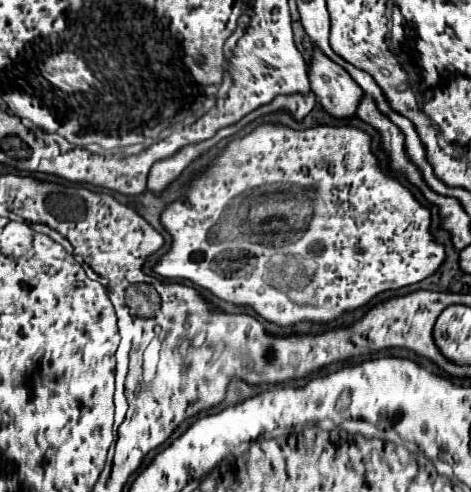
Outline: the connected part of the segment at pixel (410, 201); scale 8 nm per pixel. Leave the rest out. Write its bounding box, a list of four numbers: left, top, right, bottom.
[154,122,444,326]

